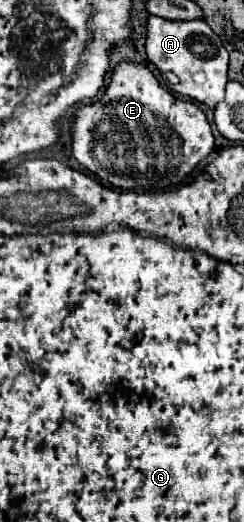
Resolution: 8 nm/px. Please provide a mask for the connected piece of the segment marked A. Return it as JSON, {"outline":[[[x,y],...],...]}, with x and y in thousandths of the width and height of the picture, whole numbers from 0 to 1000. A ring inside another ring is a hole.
{"outline":[[[615,33],[598,102],[664,144],[713,140],[738,151],[721,163],[705,163],[721,178],[820,193],[861,209],[877,209],[918,190],[918,167],[934,159],[934,98],[836,36],[803,36],[795,44],[713,44]]]}

